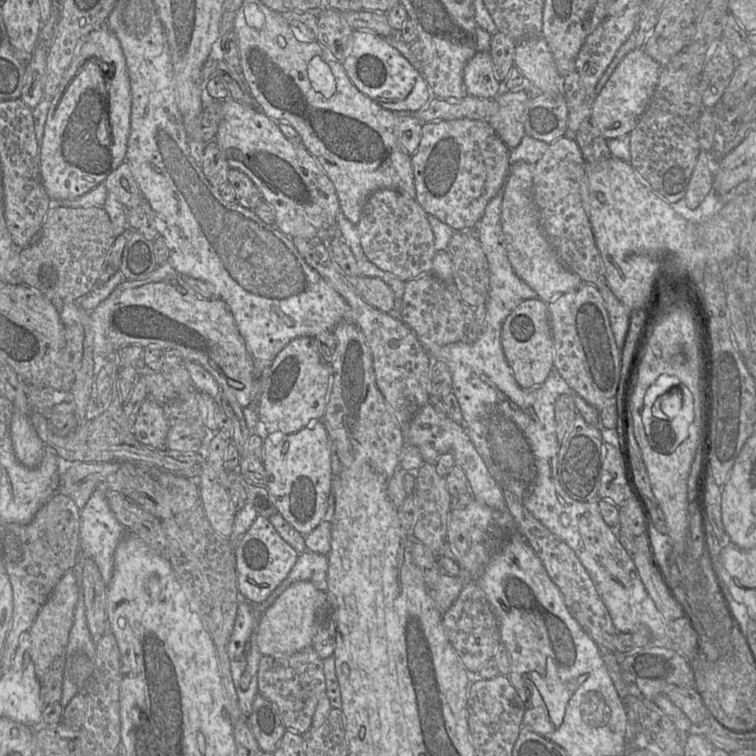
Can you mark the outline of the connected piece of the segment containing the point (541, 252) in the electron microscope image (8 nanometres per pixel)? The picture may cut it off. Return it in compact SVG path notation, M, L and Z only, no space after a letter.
M519 161L510 165L503 187L501 227L509 262L515 274L547 304L584 283L557 257L541 229L532 192L532 166Z

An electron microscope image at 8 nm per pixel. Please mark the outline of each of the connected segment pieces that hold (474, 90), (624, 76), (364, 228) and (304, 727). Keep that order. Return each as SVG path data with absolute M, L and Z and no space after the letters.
M478 51L466 64L463 82L468 95L495 98L501 82L497 80L490 52Z
M636 48L622 58L592 103L590 117L605 139L626 136L636 126L649 104L660 66L643 48Z
M378 189L365 201L356 226L365 255L379 269L404 282L431 272L437 252L434 235L426 212L415 199L397 190Z
M313 646L286 656L262 655L257 684L258 692L277 705L286 729L301 735L310 730L318 702L326 694L323 661Z

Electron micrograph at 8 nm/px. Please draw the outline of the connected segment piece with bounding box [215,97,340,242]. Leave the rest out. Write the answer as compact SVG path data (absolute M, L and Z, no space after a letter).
M230 97L222 100L222 118L215 141L230 168L245 173L273 207L276 228L290 238L320 236L325 242L331 238L340 212L339 199L333 183L304 145L290 142L279 125L257 106Z

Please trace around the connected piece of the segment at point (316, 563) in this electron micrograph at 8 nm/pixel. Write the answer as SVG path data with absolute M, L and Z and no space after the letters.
M309 550L299 554L288 576L273 590L263 603L253 606L254 612L259 613L262 617L266 609L276 598L297 581L309 581L315 584L320 591L326 590L327 571L327 555L317 554Z

